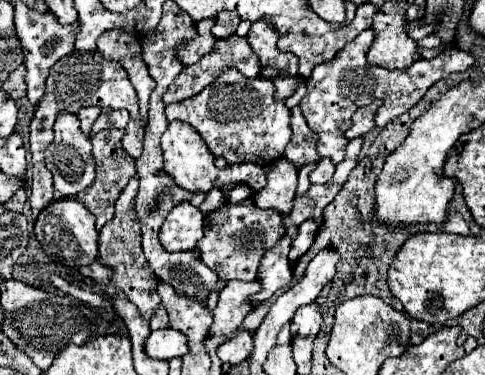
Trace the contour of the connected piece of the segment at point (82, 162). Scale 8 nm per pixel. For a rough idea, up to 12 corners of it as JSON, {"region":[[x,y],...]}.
{"region":[[61,114],[45,150],[55,196],[95,182],[91,142]]}

